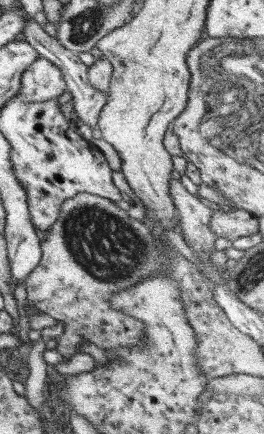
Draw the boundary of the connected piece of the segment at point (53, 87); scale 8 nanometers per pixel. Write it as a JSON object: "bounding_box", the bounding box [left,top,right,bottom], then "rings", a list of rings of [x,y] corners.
{"bounding_box":[18,57,65,102],"rings":[[[38,57],[21,73],[18,94],[24,102],[56,99],[65,90],[61,71],[44,58]]]}

